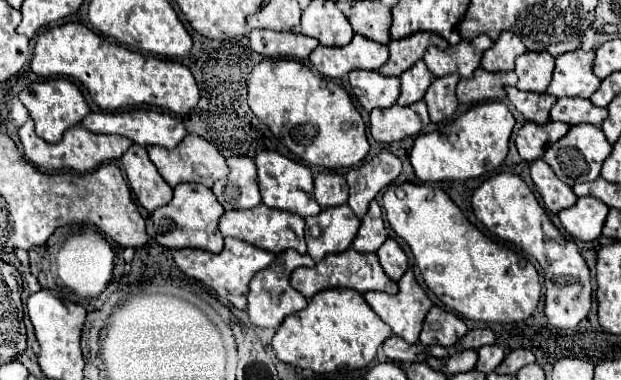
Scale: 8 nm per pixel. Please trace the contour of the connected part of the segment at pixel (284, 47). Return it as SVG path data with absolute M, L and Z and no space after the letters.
M253 30L249 34L251 48L267 58L299 58L305 60L319 42L309 36L295 32L275 32L275 30Z

